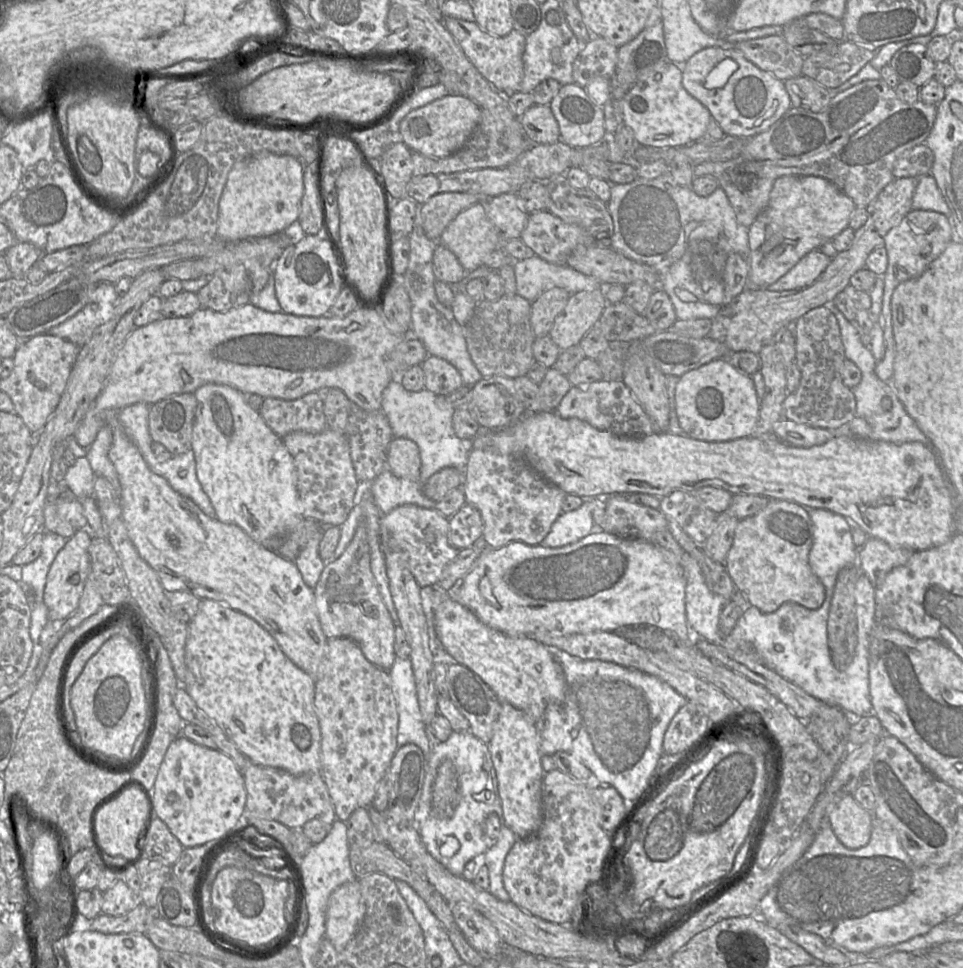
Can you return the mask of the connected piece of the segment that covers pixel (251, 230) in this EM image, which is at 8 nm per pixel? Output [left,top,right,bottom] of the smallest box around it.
[217,152,303,243]

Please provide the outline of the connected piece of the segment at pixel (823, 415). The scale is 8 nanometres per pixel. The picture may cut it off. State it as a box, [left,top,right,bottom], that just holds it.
[783,306,856,428]

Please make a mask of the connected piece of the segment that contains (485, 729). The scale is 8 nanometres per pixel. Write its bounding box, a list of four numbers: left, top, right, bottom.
[446,664,503,744]

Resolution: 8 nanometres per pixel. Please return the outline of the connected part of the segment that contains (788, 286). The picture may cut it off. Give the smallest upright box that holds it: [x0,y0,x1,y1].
[767,250,831,291]

